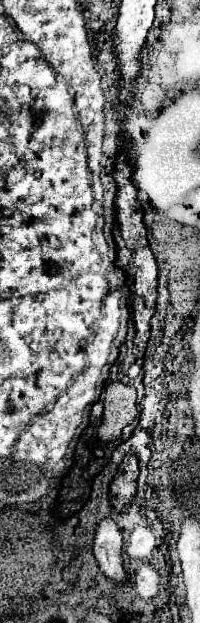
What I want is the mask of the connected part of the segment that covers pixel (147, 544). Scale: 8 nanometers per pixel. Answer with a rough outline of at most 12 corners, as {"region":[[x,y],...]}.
{"region":[[138,526],[126,554],[146,560],[156,548],[152,530]]}

